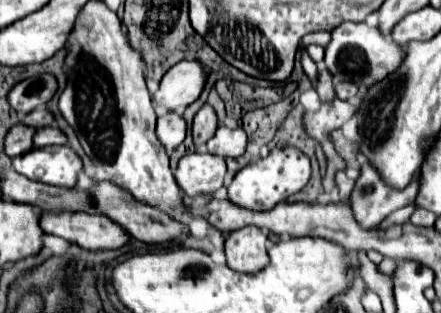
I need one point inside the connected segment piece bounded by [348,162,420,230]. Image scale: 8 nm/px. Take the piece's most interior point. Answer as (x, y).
(371, 201)

